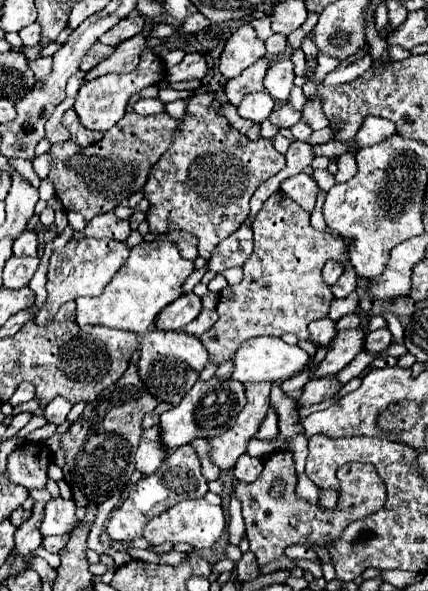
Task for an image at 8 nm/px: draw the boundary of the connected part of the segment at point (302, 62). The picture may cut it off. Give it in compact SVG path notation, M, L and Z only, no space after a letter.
M294 50L294 54L292 54L290 60L294 62L294 74L306 78L308 68L306 68L306 56L304 56L304 52L302 52L302 50Z

